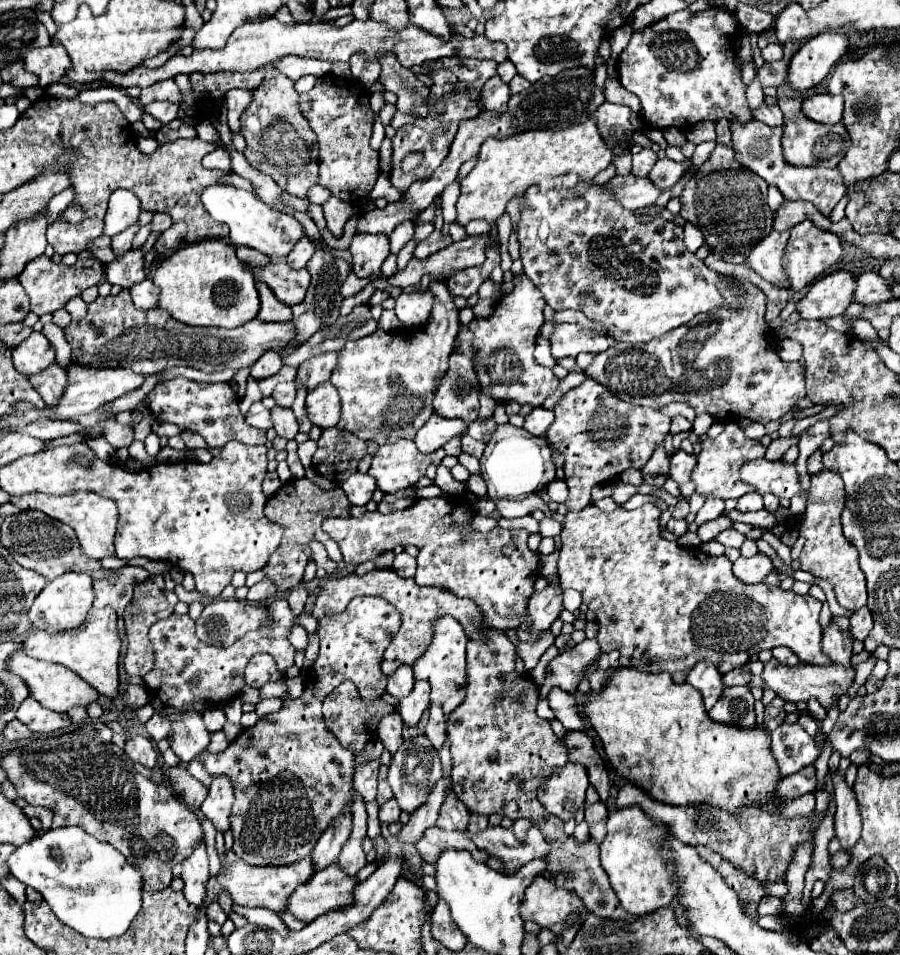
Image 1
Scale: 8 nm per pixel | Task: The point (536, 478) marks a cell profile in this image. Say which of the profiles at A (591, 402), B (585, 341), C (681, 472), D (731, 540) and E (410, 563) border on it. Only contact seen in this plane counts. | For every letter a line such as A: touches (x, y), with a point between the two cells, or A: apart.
A: touches (548, 443)
B: apart
C: apart
D: apart
E: apart

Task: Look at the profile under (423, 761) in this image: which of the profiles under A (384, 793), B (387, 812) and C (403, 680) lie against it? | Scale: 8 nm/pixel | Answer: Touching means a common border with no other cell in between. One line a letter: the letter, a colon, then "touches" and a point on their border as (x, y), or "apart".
A: touches (388, 782)
B: touches (397, 803)
C: apart

